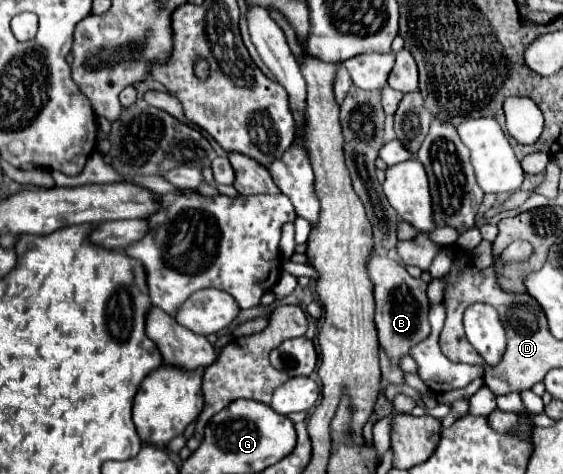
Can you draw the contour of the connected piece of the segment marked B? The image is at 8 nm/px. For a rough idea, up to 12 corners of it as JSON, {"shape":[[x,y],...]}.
{"shape":[[367,259],[379,343],[397,365],[429,335],[427,283]]}

